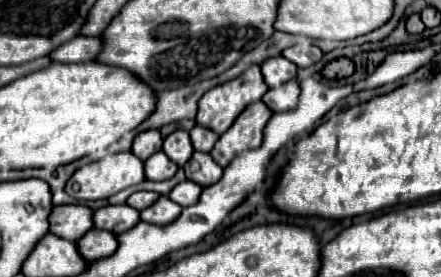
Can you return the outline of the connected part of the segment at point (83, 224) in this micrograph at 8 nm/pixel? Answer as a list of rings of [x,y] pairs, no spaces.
[[[66,204],[66,206],[54,206],[52,214],[48,218],[50,228],[48,232],[66,238],[66,240],[78,240],[82,238],[94,224],[92,224],[92,210],[80,204]]]

